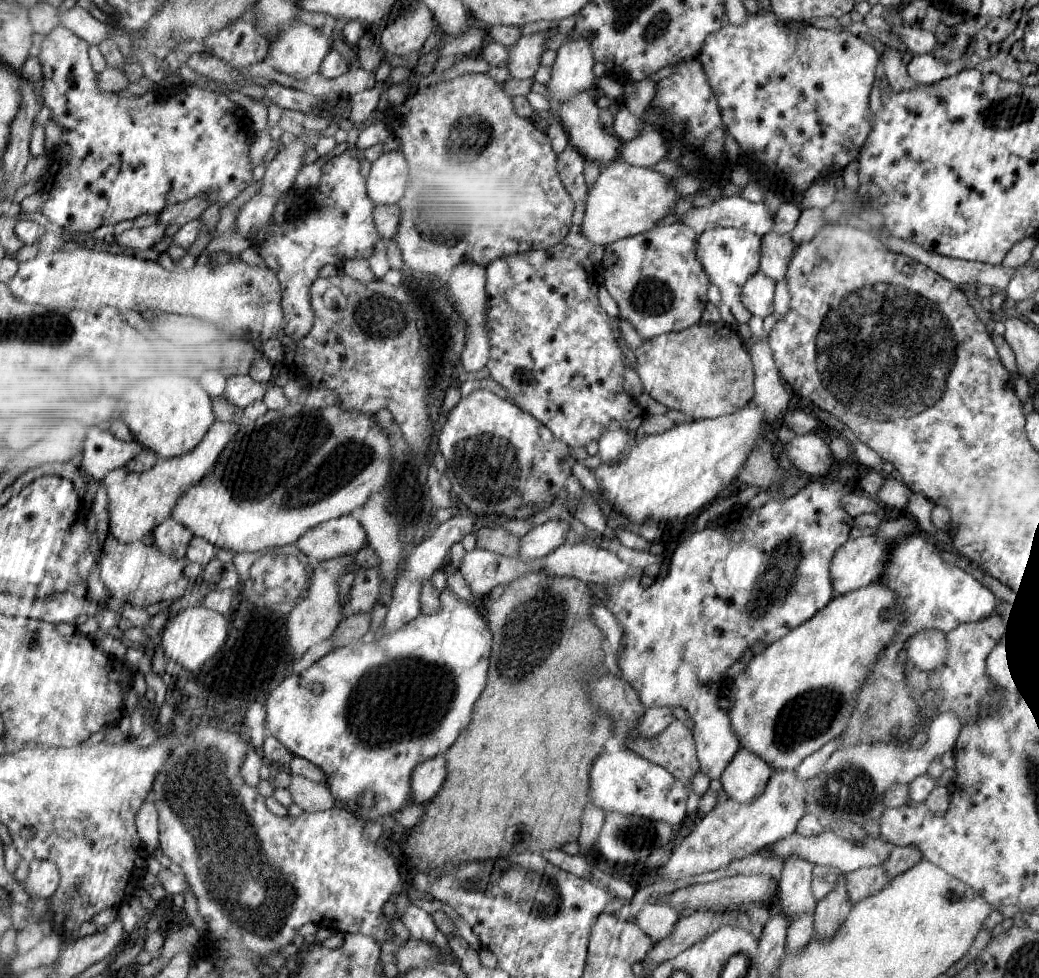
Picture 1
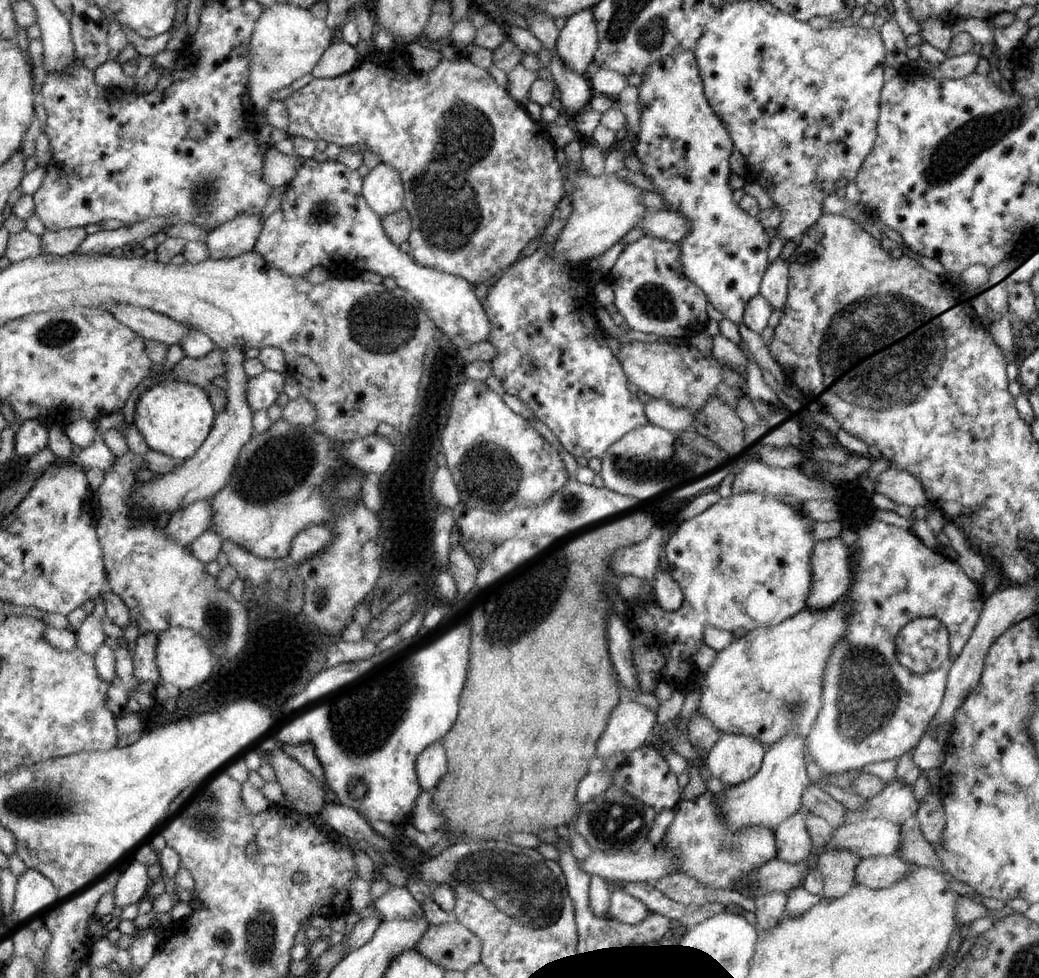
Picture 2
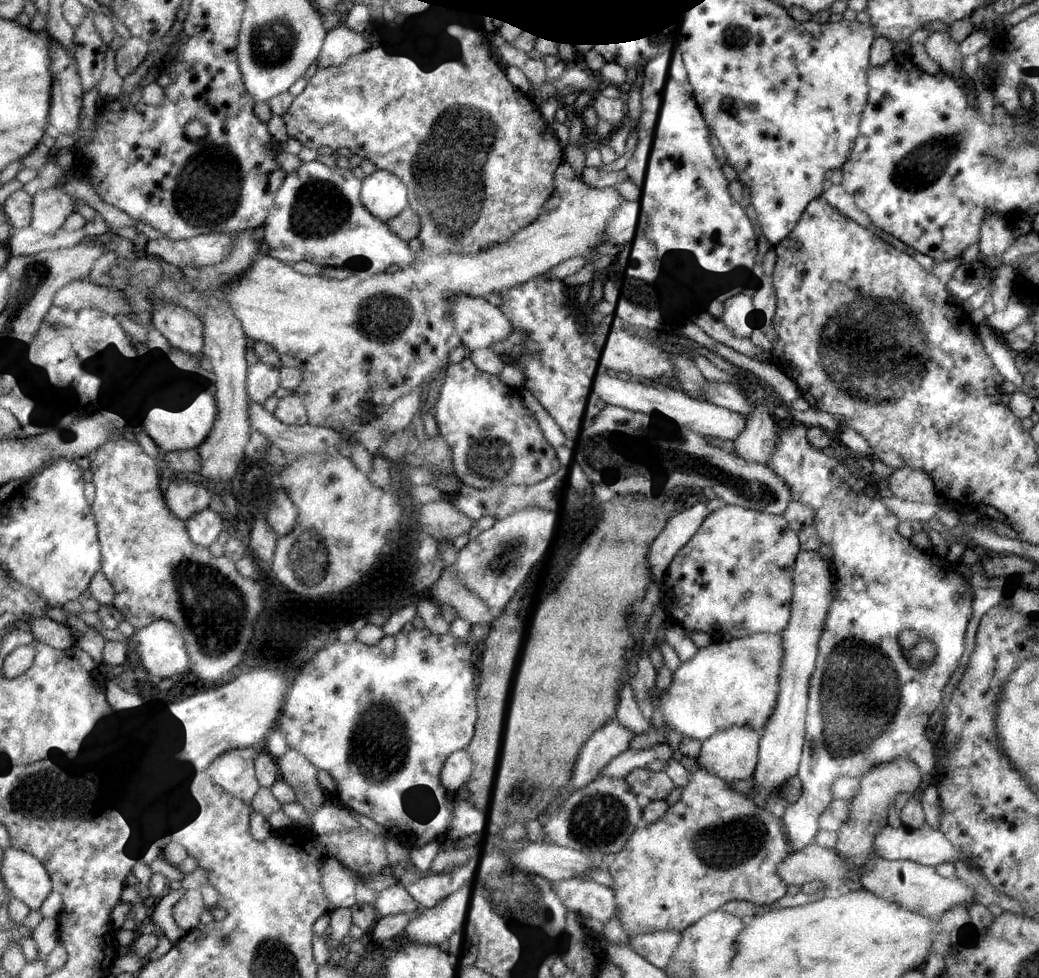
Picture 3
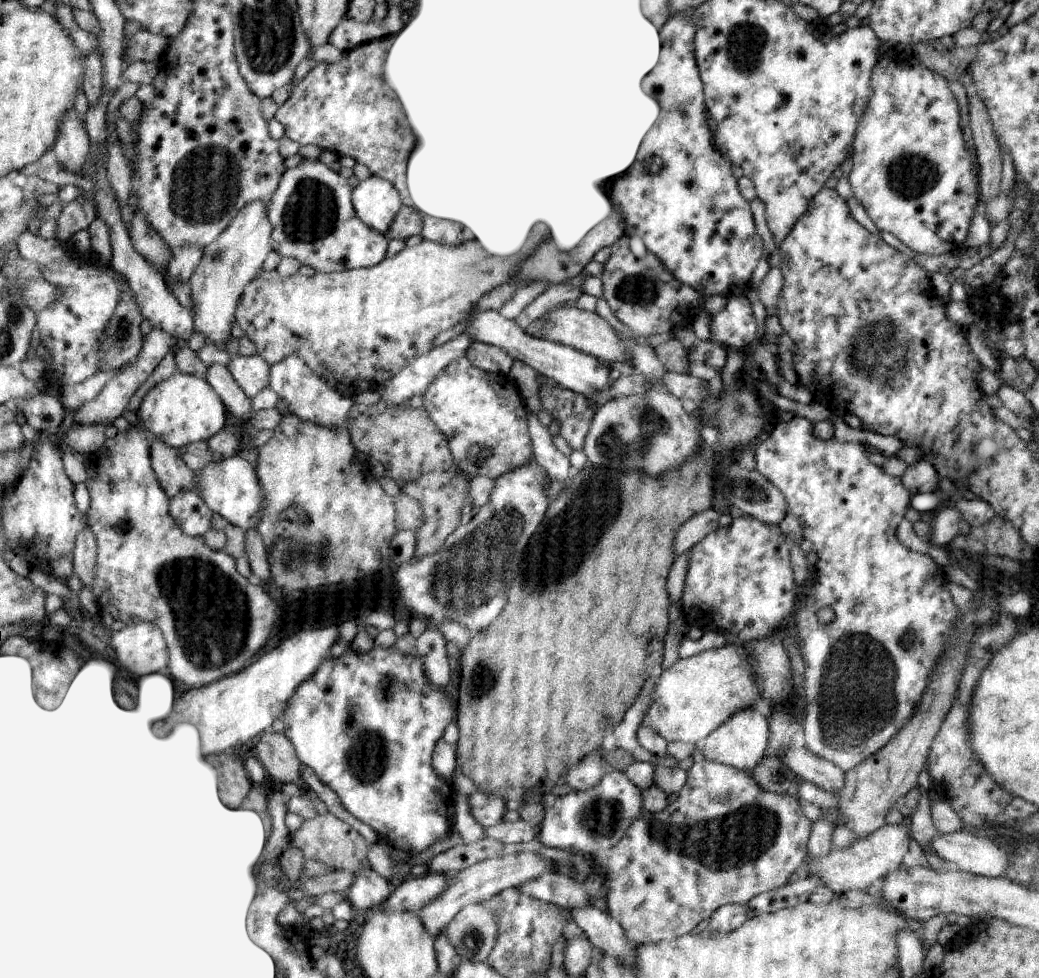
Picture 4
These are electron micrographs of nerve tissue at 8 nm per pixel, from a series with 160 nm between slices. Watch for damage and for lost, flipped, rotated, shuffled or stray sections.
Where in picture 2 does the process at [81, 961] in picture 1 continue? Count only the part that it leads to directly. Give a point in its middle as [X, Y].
[133, 889]

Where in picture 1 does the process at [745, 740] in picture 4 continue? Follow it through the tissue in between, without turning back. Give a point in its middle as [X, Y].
[745, 779]

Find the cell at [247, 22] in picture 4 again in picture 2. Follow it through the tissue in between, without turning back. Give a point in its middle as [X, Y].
[287, 42]

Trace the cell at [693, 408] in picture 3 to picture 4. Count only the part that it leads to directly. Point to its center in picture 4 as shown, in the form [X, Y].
[574, 370]

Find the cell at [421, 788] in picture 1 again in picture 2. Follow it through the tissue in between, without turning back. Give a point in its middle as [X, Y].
[432, 764]

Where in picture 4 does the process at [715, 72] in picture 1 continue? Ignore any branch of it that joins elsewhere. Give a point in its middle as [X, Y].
[785, 113]

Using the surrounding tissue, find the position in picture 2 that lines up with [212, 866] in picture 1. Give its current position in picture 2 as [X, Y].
[204, 854]

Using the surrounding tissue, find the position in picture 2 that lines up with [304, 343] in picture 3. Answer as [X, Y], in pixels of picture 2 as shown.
[302, 348]

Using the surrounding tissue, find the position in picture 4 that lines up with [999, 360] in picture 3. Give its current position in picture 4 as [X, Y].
[1002, 361]

